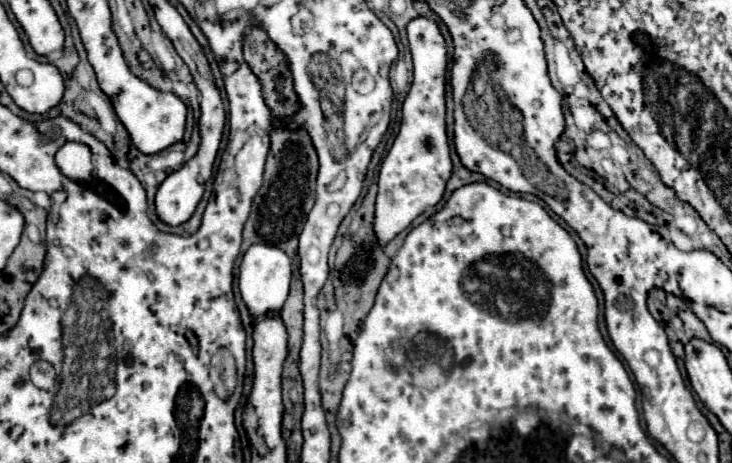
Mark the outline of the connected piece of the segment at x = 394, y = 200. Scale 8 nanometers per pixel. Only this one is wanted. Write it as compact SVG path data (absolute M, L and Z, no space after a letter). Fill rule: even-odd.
M425 16L413 18L407 24L407 34L413 54L413 84L403 102L401 130L379 172L379 192L373 220L377 244L389 244L419 214L423 214L427 206L439 204L451 176L451 154L445 120L447 46L439 26ZM427 140L435 144L433 150L427 150Z

